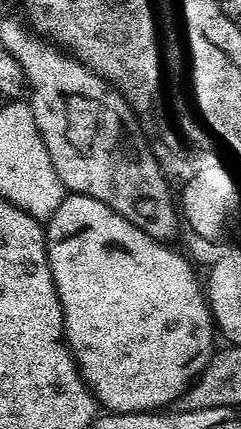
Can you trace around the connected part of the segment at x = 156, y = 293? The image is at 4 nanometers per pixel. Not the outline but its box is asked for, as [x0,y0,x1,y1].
[45,194,213,413]

